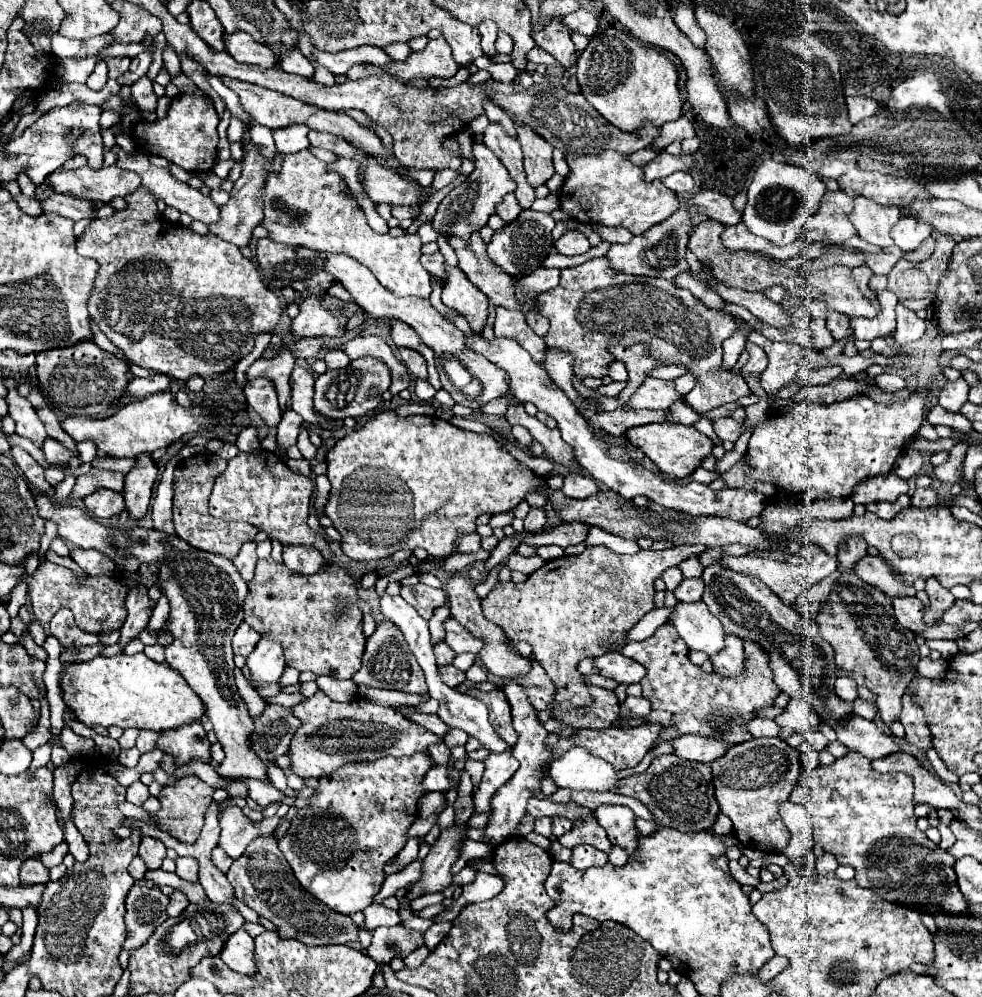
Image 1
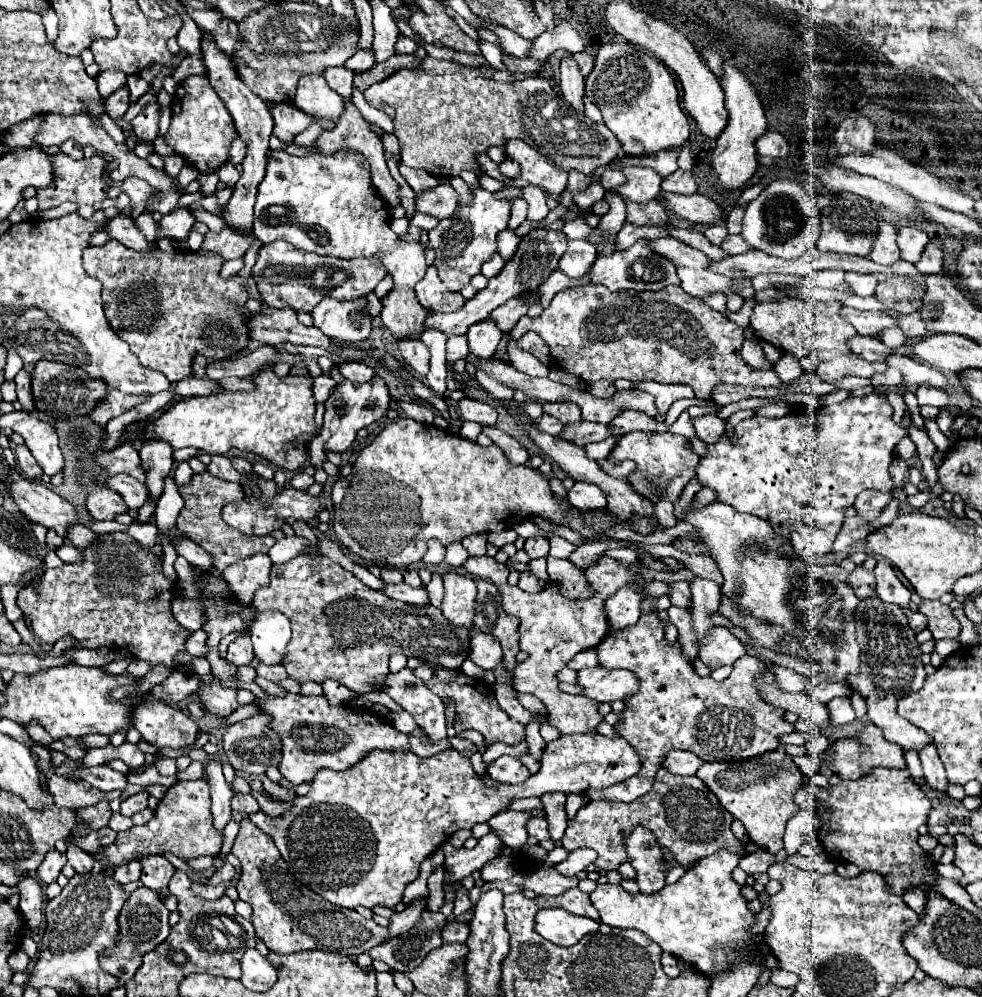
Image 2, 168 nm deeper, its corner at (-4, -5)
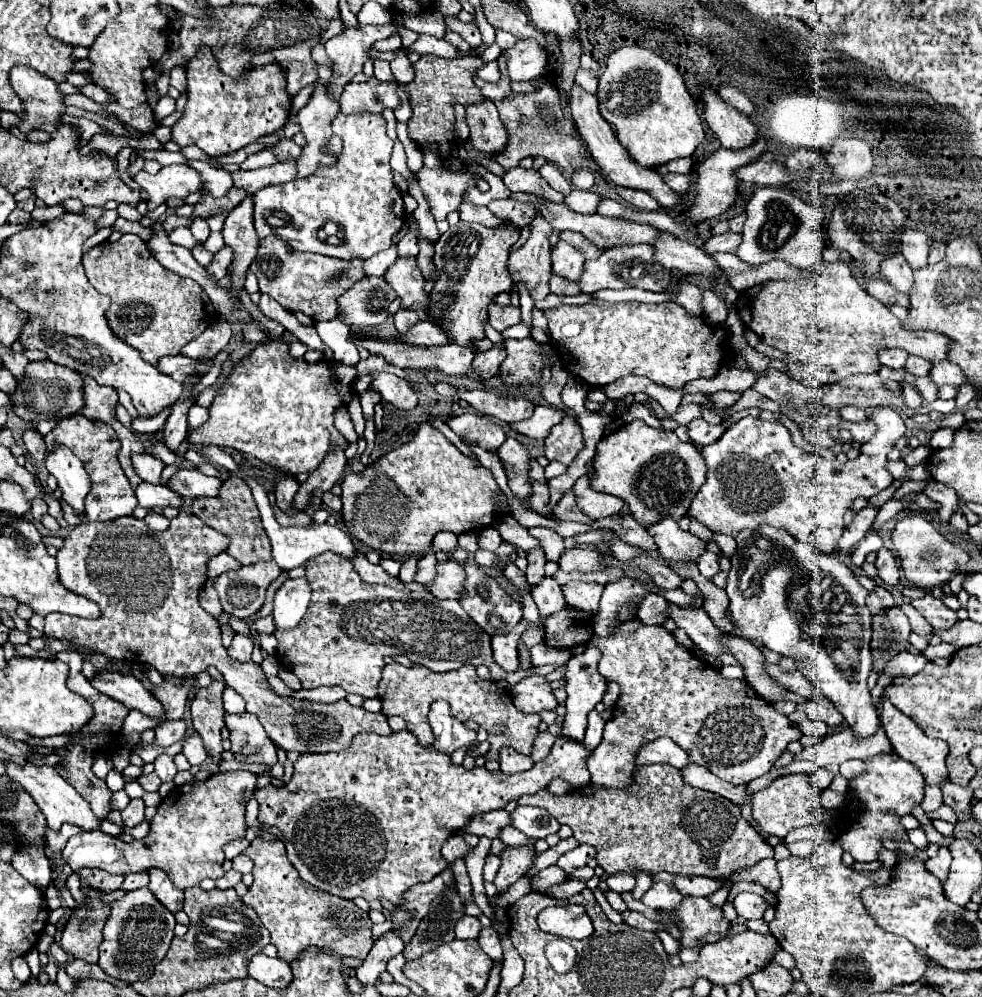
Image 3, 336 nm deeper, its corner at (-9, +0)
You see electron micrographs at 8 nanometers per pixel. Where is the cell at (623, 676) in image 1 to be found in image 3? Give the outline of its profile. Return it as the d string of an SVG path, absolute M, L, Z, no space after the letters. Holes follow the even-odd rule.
M587 645L587 651L581 655L575 655L567 661L567 673L565 673L565 681L567 681L567 713L565 713L565 721L561 727L561 737L573 739L577 743L583 741L585 729L587 729L587 713L591 709L595 709L595 705L601 701L605 689L607 689L607 679L603 679L603 675L599 675L597 671L597 661L599 661L599 651L597 647Z

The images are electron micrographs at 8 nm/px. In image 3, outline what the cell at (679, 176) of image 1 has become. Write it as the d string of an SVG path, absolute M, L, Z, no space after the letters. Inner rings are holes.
M665 173L663 181L671 187L671 191L683 195L689 189L689 175L679 175L679 173Z

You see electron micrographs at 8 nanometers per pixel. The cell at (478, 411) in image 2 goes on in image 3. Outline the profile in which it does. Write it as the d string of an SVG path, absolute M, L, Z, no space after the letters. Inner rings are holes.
M463 413L447 421L449 429L469 445L479 445L485 451L497 451L503 441L505 433L499 423L489 417L481 417L477 413Z

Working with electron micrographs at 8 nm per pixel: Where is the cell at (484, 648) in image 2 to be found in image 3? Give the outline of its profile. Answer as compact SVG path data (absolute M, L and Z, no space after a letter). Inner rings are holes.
M521 619L521 623L517 627L513 627L509 633L505 635L495 635L491 639L491 647L493 647L493 655L495 661L505 669L505 671L517 671L519 669L519 655L517 655L517 643L523 635L523 631L529 627L529 623L525 619Z

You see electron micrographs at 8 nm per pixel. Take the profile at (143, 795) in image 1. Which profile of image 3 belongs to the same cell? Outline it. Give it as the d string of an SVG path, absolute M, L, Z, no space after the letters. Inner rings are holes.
M131 799L131 803L121 811L123 815L123 825L127 829L139 825L143 819L145 819L145 805L141 799Z

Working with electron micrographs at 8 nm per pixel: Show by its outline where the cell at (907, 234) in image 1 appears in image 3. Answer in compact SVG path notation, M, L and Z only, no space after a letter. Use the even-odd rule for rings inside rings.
M905 231L903 239L901 239L901 253L907 259L909 267L921 269L927 265L927 257L929 257L929 247L931 247L931 239L929 235L921 233L921 231Z

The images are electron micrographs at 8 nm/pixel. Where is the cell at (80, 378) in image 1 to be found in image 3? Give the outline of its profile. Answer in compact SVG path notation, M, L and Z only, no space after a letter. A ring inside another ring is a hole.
M49 359L29 363L25 369L23 381L17 383L15 395L11 393L9 397L11 397L13 413L25 421L37 423L43 419L63 419L63 417L69 417L83 409L81 375L67 367L59 367L57 363L51 363Z

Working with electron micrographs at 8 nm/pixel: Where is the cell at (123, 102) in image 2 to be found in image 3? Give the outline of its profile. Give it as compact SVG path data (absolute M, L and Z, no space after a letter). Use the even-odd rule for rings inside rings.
M87 83L87 85L79 87L79 91L81 91L85 97L89 97L89 99L101 103L101 105L105 105L105 103L113 103L113 101L115 101L109 93L105 93L101 87L97 87L97 85L93 85L93 83Z

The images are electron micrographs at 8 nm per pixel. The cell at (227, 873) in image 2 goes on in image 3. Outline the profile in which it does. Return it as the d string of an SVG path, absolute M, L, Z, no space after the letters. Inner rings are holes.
M231 869L231 871L227 871L227 873L217 881L217 889L231 889L231 887L235 887L239 881L241 881L241 873L237 873L235 869Z

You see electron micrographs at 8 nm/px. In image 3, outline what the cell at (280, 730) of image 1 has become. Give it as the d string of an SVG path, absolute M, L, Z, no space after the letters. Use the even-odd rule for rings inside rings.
M243 713L243 715L225 715L225 723L231 729L231 753L239 763L255 763L255 761L265 761L269 765L277 763L277 757L269 755L271 751L275 753L275 745L265 733L263 725L255 715ZM263 745L267 745L267 755L263 751Z

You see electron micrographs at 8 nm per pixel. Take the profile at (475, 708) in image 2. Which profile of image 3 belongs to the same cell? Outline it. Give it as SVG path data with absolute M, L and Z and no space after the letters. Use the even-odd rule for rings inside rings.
M391 663L383 667L383 679L379 683L379 699L383 703L381 713L385 717L399 715L407 721L407 729L419 739L421 745L431 745L435 741L435 735L431 731L431 725L427 721L431 703L437 699L443 699L451 705L451 715L457 717L459 721L477 721L485 731L487 731L487 741L489 741L489 751L485 759L499 759L499 749L501 747L513 747L515 751L529 755L531 753L531 743L539 733L539 715L529 715L521 713L519 709L513 707L511 695L503 689L499 689L493 681L483 681L477 677L475 667L461 667L457 671L449 673L435 673L423 665L413 665L413 667L403 667L399 663Z

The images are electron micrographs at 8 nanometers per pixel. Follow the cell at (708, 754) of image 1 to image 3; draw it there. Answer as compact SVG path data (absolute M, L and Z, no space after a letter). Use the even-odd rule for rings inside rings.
M659 737L651 743L645 743L635 755L635 765L651 765L651 763L669 763L673 767L685 767L689 763L687 755L673 743L669 737Z

